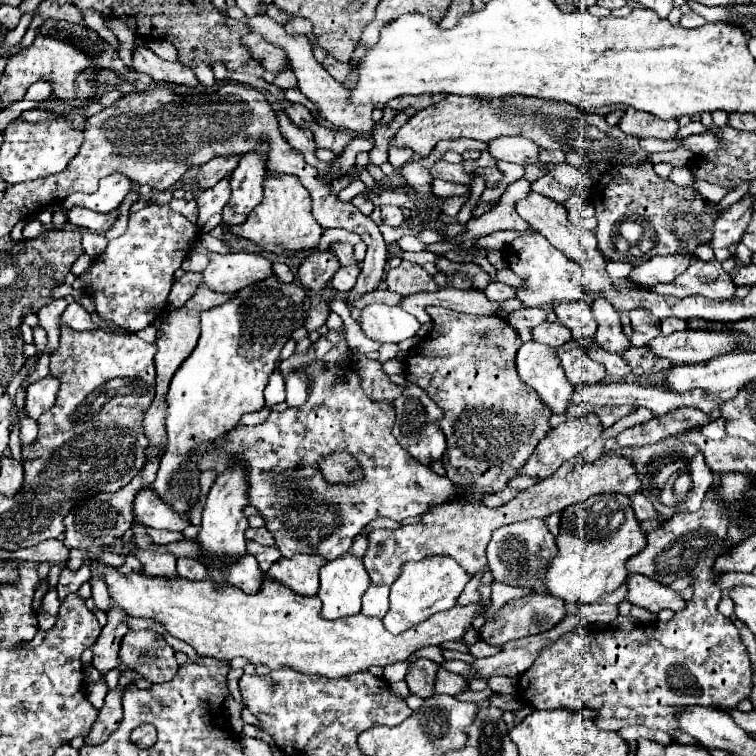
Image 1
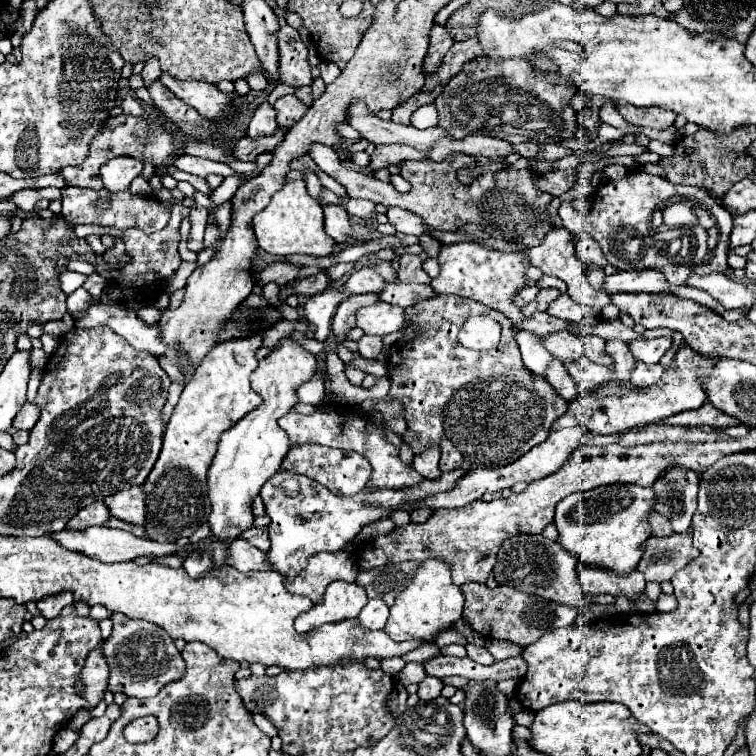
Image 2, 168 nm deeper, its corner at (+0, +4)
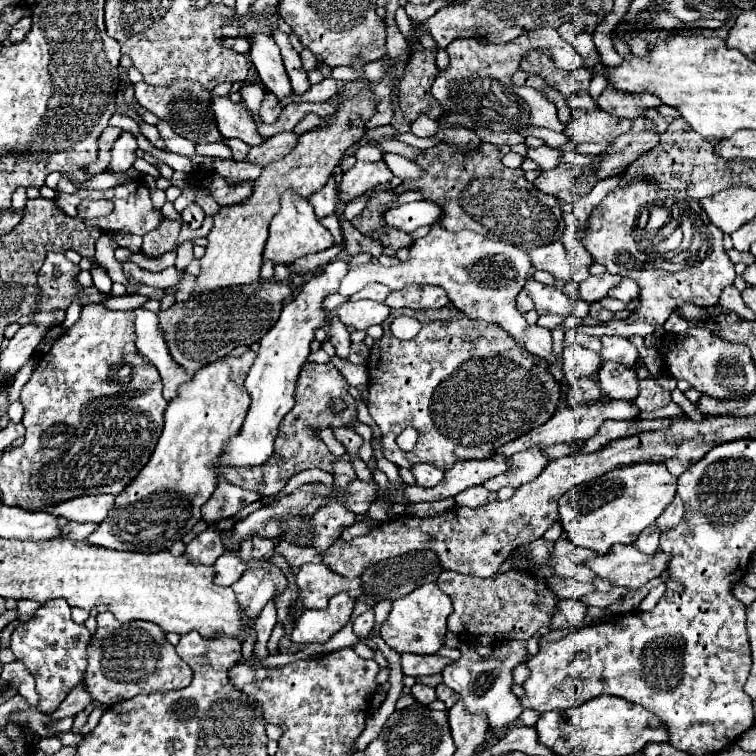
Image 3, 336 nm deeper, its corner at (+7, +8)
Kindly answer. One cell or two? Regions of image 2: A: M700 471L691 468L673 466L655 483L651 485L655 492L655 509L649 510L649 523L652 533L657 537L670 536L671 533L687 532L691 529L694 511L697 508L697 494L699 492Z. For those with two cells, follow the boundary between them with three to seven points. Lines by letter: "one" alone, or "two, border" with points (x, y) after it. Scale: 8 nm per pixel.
A: two, border (654, 509), (659, 511), (669, 521), (673, 531)

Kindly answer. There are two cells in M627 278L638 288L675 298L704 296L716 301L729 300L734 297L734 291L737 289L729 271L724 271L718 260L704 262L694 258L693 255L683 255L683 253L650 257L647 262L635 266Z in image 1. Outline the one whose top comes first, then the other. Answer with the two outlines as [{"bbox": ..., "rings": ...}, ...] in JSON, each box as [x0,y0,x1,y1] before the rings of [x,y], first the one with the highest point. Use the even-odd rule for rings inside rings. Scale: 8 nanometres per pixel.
[{"bbox":[627,253,693,288],"rings":[[[683,253],[653,256],[635,266],[627,278],[638,288],[670,283],[690,266],[693,259],[693,255]]]},{"bbox":[644,258,737,301],"rings":[[[694,258],[690,266],[673,282],[644,289],[675,298],[704,296],[717,301],[733,298],[737,288],[729,271],[724,271],[718,260],[704,262]]]}]

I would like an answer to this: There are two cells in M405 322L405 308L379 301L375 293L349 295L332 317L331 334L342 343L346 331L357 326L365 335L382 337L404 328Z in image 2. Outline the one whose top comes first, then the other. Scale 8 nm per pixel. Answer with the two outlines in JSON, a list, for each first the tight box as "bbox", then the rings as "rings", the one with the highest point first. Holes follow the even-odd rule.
[{"bbox":[331,293,379,343],"rings":[[[375,293],[349,295],[347,300],[341,302],[331,321],[331,334],[334,335],[335,342],[342,343],[345,341],[346,331],[356,326],[357,310],[376,302],[379,302],[379,295],[375,295]]]},{"bbox":[356,301,405,337],"rings":[[[382,301],[376,302],[370,306],[364,306],[356,312],[356,326],[358,329],[362,329],[365,335],[376,337],[386,336],[387,334],[392,334],[400,330],[400,328],[404,328],[405,322],[405,308],[400,308]]]}]

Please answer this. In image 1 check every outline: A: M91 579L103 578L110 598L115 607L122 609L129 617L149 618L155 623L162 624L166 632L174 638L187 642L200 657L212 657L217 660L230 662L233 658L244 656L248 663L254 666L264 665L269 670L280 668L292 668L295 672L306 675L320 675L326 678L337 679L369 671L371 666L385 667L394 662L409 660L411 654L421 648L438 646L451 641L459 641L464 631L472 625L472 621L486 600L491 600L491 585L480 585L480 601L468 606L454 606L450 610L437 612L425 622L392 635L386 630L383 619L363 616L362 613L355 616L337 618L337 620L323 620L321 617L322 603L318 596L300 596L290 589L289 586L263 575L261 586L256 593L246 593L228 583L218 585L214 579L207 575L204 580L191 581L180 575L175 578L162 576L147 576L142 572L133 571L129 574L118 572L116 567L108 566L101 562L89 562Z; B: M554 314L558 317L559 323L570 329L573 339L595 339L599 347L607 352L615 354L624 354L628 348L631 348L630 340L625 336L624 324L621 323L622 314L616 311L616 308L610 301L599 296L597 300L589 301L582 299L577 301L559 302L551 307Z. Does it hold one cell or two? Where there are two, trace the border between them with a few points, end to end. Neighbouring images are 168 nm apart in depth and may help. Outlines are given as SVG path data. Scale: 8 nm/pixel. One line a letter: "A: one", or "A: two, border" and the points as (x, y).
A: one
B: two, border (590, 301), (591, 314), (597, 324), (592, 336), (593, 338)

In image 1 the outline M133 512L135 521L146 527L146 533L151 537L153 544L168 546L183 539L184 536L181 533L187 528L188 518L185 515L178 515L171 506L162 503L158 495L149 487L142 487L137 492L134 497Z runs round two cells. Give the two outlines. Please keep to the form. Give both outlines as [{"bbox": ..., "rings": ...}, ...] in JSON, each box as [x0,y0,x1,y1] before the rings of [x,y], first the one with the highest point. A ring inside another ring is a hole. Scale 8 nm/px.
[{"bbox":[134,487,188,533],"rings":[[[142,487],[134,497],[135,521],[144,527],[158,530],[176,530],[180,533],[187,528],[188,518],[178,515],[168,504],[162,503],[149,487]]]},{"bbox":[146,527,183,546],"rings":[[[146,527],[148,535],[151,537],[151,541],[153,544],[168,546],[168,544],[172,544],[174,542],[178,542],[183,539],[183,535],[176,530],[158,530],[155,528]]]}]

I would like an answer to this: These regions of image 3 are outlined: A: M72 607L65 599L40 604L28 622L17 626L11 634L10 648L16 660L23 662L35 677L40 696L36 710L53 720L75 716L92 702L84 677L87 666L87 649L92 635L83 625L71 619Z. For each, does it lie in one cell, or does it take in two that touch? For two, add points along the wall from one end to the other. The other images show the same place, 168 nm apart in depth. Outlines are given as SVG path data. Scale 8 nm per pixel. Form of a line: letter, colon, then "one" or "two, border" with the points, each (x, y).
A: two, border (83, 681), (81, 680), (61, 703), (47, 714)

